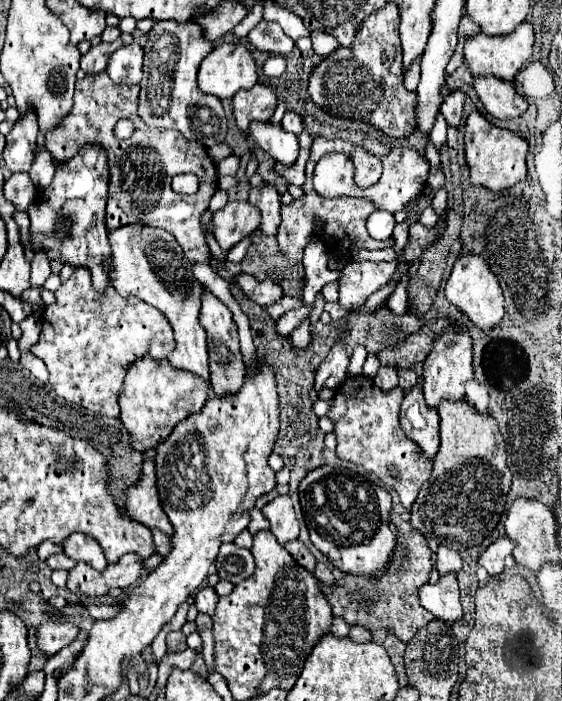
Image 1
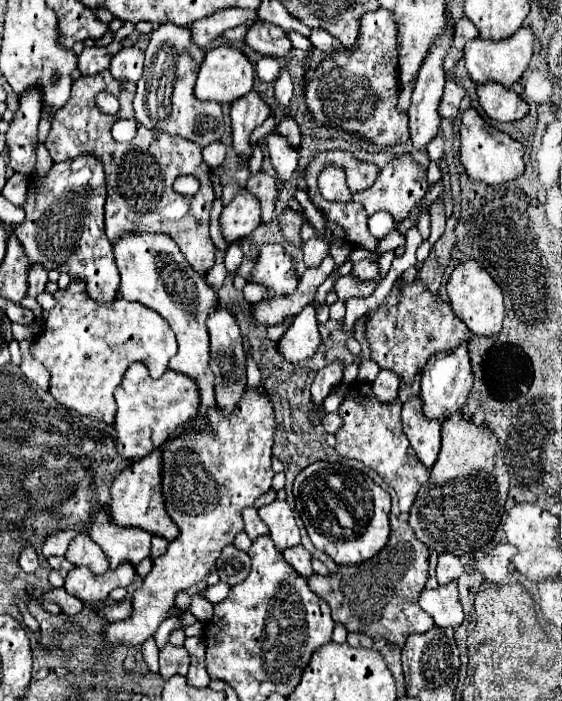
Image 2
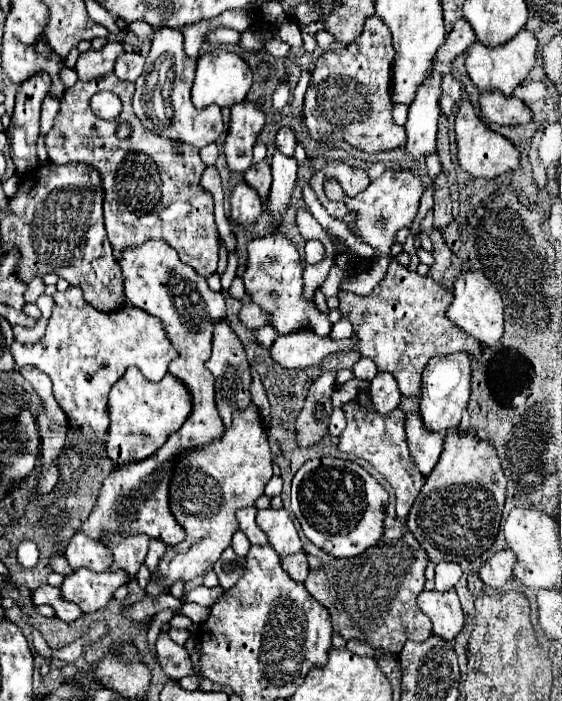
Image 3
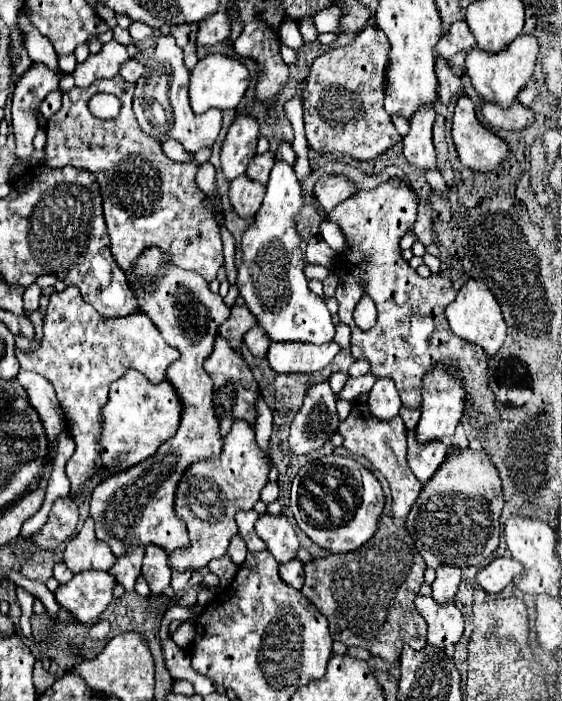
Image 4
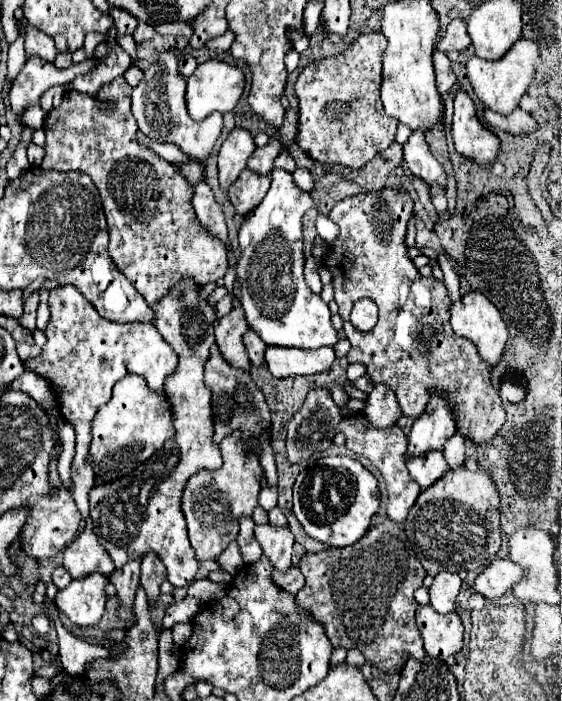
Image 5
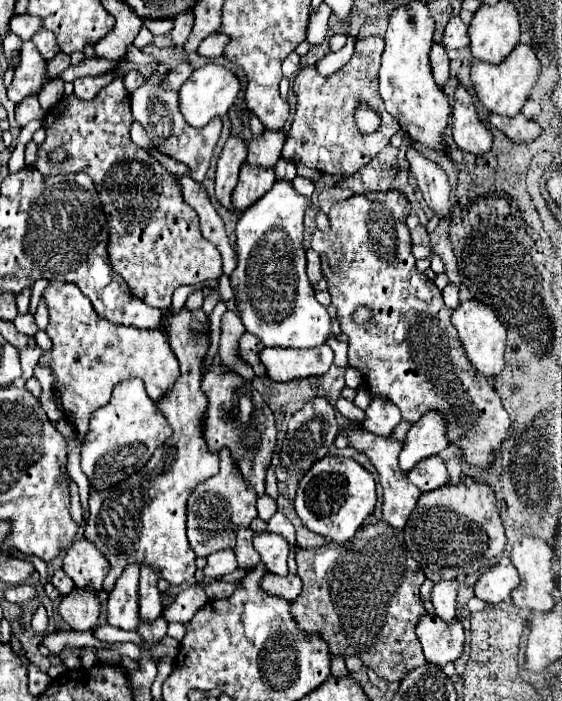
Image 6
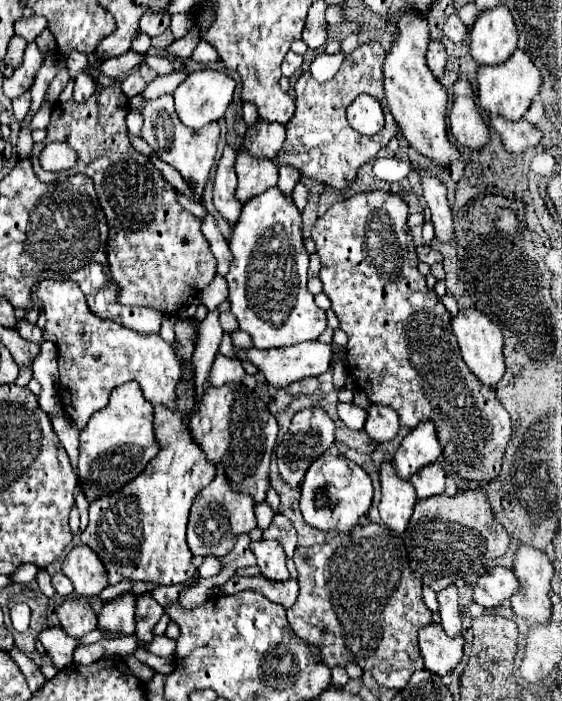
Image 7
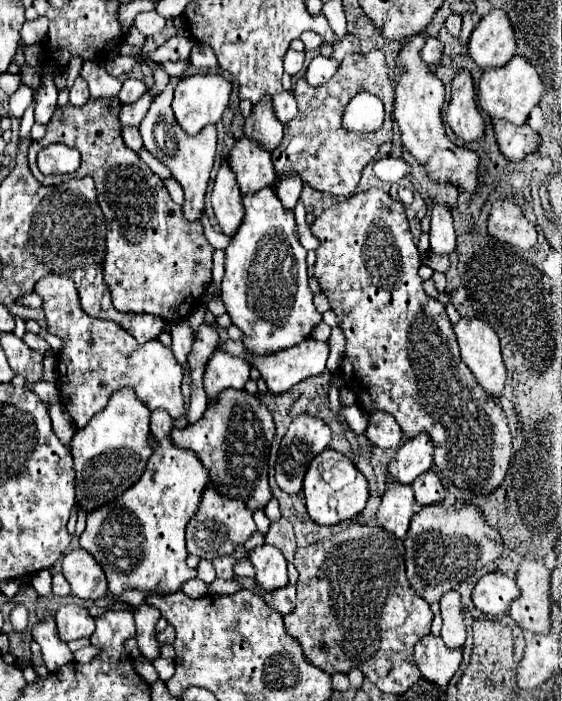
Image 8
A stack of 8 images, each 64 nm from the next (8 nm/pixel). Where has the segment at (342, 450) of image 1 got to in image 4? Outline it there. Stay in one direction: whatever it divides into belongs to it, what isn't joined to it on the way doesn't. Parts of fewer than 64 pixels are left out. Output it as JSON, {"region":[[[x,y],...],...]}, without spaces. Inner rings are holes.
{"region":[[[356,402],[350,416],[344,422],[340,422],[338,432],[344,436],[346,450],[350,450],[356,456],[368,458],[386,476],[392,490],[392,516],[406,518],[422,490],[422,484],[416,480],[416,476],[412,476],[412,470],[408,468],[408,462],[406,462],[406,428],[402,418],[396,416],[390,422],[378,422],[376,418],[370,416],[368,404]]]}

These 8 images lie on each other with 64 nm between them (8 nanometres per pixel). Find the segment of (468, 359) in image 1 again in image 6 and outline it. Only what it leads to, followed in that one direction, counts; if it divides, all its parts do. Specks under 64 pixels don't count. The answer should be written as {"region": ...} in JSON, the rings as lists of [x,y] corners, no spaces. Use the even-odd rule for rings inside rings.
{"region":[[[428,412],[410,430],[404,440],[402,452],[398,456],[398,466],[402,472],[410,472],[420,460],[436,456],[448,446],[444,440],[444,418],[438,412]]]}

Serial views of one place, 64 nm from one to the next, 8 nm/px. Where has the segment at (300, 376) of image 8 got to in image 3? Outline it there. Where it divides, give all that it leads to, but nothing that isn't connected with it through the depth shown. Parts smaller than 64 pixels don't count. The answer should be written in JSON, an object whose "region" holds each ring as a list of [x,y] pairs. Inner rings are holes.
{"region":[[[300,330],[282,338],[276,338],[272,348],[270,348],[270,356],[276,364],[284,366],[284,368],[310,368],[310,366],[318,366],[328,354],[334,352],[342,352],[346,348],[352,348],[354,342],[352,338],[344,340],[346,346],[332,346],[336,344],[336,340],[330,338],[318,338],[316,334],[308,332],[308,330]]]}

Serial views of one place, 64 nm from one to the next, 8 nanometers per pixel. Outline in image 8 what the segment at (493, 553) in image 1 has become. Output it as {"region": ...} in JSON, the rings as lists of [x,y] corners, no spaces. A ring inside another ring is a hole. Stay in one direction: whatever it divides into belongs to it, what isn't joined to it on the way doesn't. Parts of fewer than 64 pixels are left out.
{"region":[[[490,572],[478,580],[472,592],[474,606],[490,616],[500,616],[510,610],[510,604],[518,600],[520,590],[512,578],[502,572]]]}

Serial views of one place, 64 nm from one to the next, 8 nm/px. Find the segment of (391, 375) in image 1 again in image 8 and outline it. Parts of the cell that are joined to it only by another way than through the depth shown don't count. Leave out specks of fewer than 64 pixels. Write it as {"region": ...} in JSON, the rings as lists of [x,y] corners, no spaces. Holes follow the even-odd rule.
{"region":[[[374,412],[370,416],[370,422],[368,422],[368,428],[366,428],[366,438],[386,450],[386,448],[398,448],[400,446],[400,440],[402,440],[402,432],[400,432],[400,426],[396,424],[396,420],[384,412]]]}

